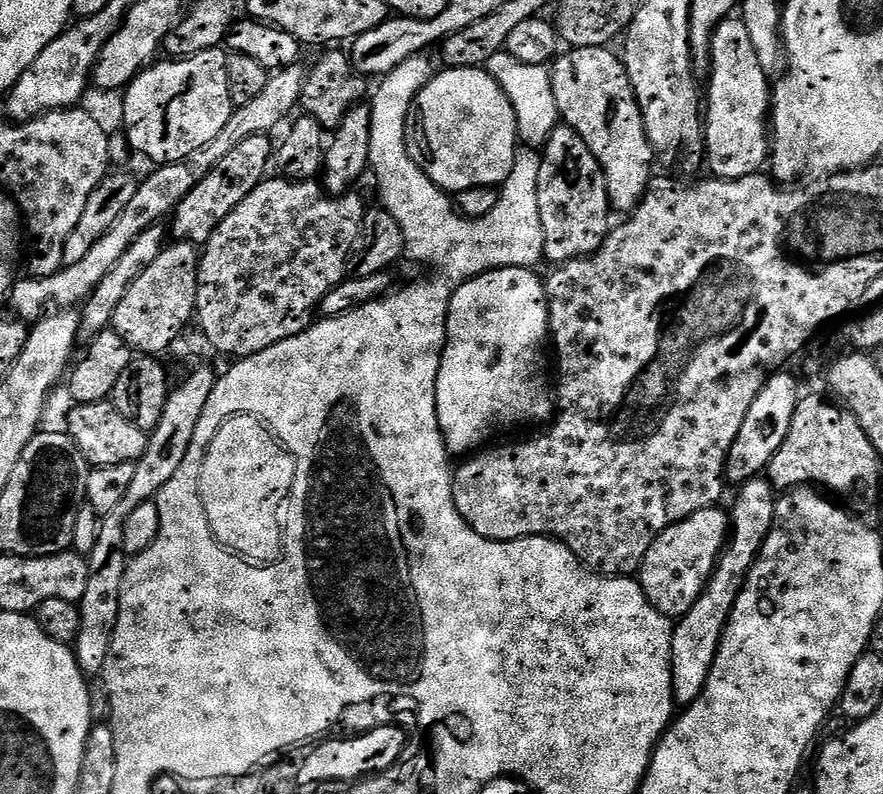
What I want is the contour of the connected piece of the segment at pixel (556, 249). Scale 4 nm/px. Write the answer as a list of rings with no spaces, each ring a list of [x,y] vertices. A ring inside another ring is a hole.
[[[557,127],[543,146],[538,184],[545,257],[559,266],[599,251],[610,231],[608,182],[604,177],[604,167],[574,129]]]

